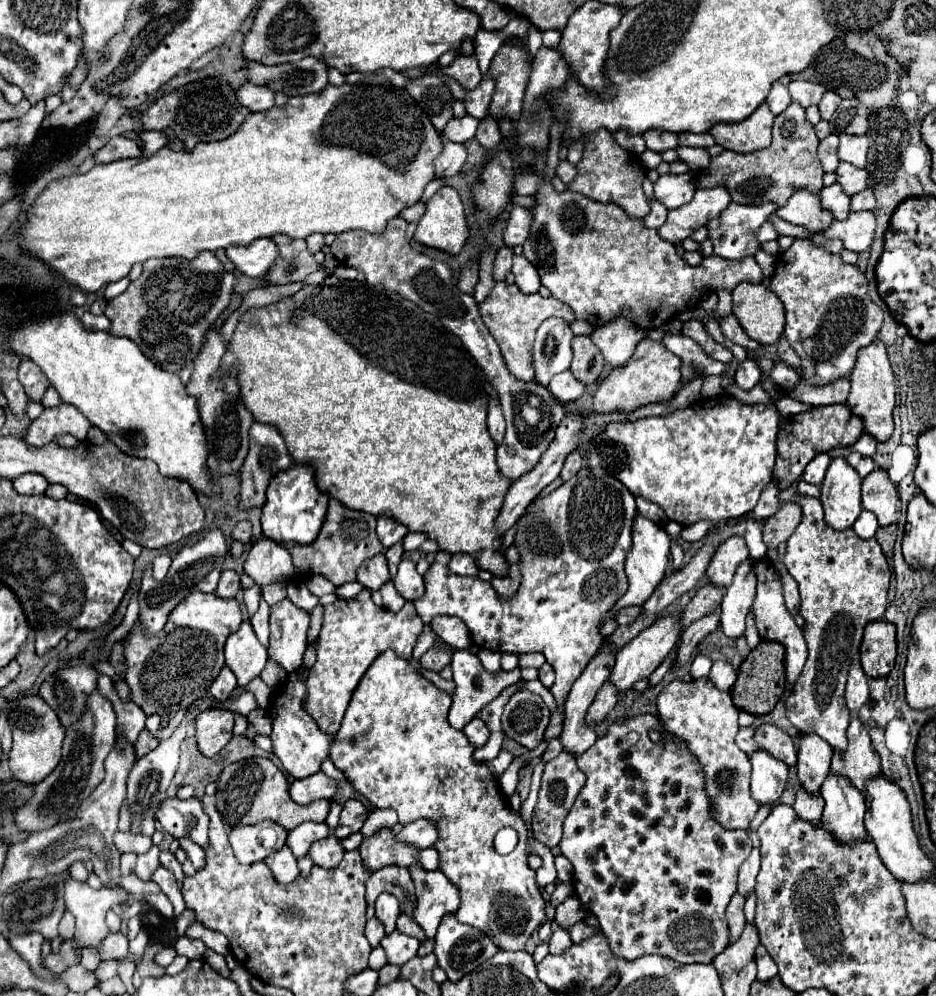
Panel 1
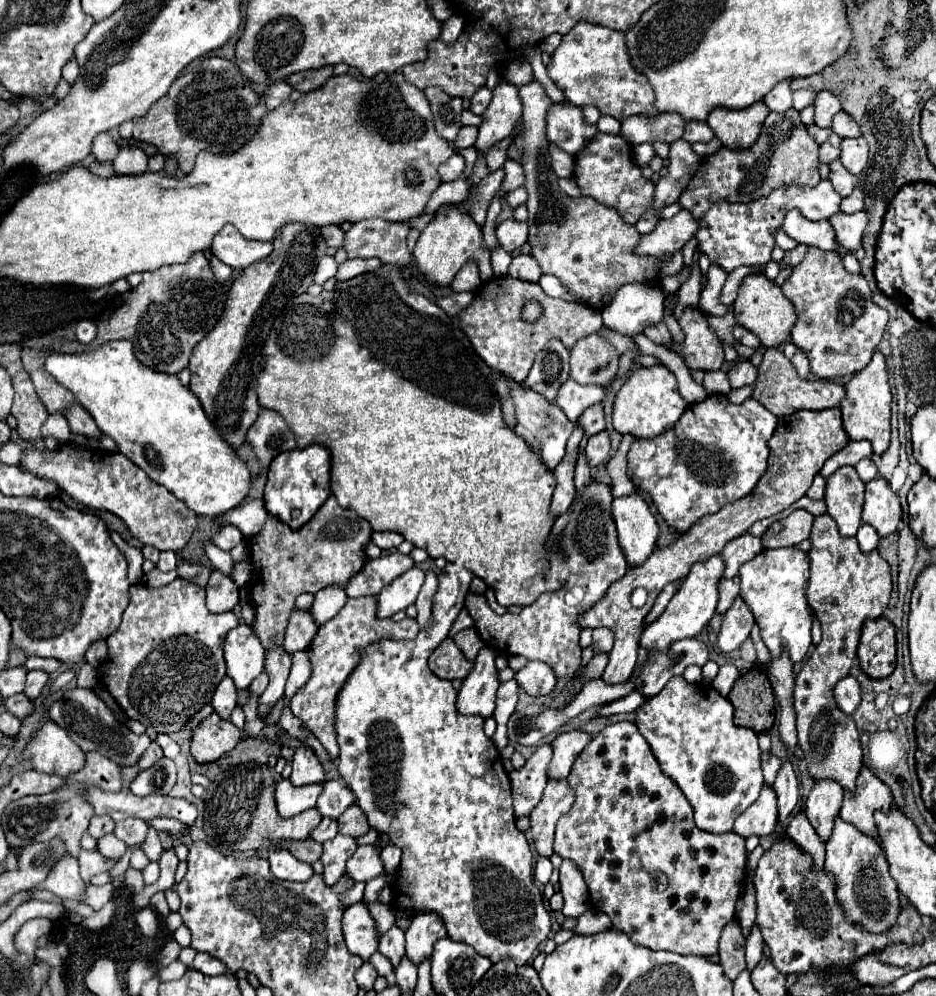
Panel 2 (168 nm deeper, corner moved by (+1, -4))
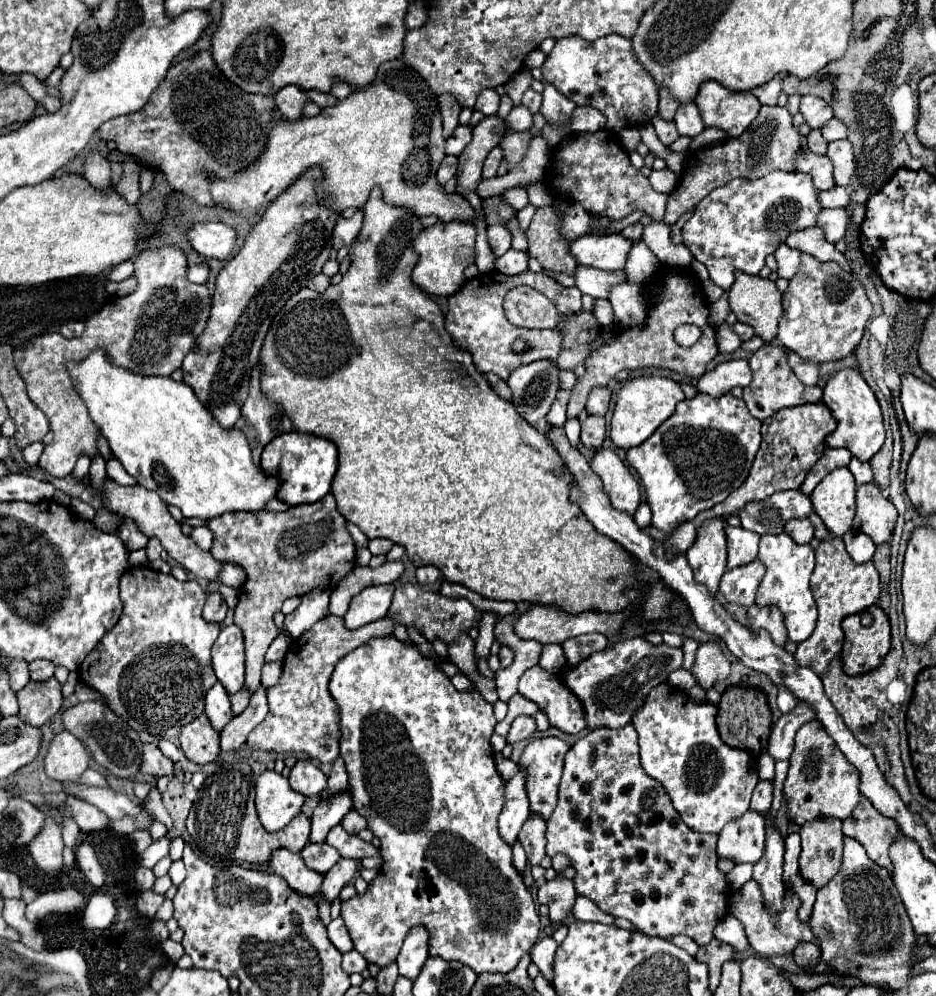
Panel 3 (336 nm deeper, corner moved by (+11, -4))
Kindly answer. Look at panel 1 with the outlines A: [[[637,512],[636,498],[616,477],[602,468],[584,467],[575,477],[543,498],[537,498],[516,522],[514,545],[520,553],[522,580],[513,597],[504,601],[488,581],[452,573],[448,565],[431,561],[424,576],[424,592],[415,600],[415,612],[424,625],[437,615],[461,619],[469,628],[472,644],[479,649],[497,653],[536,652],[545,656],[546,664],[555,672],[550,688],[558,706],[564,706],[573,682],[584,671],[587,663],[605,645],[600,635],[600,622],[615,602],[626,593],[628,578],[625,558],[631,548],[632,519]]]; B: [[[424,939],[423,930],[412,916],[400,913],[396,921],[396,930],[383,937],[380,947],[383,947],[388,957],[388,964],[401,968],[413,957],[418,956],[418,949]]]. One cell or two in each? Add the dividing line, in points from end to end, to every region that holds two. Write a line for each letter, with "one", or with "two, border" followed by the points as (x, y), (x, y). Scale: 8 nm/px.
A: one
B: two, border (396, 930), (398, 929), (404, 934), (414, 936), (420, 942)

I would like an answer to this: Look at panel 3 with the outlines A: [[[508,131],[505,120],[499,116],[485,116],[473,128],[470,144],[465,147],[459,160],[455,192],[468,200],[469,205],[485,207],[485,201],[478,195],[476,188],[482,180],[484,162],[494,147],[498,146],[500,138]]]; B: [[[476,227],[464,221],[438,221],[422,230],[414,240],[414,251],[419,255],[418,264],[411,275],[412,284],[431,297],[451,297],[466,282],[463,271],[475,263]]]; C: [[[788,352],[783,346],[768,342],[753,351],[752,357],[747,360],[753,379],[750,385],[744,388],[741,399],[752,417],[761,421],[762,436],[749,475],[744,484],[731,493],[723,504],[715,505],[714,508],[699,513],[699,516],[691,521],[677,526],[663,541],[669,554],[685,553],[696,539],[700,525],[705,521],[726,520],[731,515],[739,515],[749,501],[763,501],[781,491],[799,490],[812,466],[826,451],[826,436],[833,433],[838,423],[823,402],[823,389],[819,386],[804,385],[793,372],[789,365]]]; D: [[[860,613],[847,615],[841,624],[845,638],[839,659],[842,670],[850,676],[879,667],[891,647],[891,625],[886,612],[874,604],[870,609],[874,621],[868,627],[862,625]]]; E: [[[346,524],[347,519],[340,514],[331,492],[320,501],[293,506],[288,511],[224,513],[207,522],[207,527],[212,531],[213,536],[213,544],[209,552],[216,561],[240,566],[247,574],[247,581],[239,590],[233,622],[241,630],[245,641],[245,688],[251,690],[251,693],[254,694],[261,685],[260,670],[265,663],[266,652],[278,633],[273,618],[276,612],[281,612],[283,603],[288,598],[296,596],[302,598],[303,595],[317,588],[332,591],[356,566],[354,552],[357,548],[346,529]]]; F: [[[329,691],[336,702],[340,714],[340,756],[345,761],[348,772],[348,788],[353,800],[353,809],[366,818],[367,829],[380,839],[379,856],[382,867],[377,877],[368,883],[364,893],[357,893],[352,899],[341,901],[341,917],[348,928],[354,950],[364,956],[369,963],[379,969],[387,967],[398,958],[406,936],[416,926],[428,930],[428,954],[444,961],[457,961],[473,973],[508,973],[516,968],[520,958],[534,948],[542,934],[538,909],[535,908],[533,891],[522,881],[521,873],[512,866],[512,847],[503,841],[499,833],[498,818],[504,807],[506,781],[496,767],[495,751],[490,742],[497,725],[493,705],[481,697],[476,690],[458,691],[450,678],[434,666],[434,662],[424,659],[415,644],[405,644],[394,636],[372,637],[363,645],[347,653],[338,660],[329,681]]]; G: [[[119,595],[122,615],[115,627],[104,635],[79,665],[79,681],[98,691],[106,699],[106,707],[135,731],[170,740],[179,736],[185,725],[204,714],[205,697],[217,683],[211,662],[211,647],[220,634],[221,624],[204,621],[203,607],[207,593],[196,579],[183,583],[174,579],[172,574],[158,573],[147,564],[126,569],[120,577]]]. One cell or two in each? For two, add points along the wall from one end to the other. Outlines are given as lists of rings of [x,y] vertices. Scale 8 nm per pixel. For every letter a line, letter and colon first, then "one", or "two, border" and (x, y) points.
A: one
B: one
C: two, border (822, 402), (806, 402), (788, 406), (774, 412), (761, 422)
D: one
E: one
F: one
G: one

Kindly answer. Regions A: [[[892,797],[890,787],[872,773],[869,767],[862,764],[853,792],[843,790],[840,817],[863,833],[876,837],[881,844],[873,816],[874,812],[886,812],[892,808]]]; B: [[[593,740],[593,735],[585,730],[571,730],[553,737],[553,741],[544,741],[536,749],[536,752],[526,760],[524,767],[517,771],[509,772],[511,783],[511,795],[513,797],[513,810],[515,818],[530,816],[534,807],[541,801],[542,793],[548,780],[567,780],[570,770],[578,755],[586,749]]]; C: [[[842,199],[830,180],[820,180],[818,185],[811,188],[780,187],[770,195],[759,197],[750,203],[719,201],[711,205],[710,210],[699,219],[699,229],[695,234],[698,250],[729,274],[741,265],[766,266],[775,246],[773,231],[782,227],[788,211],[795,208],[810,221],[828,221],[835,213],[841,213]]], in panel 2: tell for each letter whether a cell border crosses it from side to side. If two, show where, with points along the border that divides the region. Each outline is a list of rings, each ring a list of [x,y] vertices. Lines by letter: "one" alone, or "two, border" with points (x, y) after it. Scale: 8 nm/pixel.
A: one
B: two, border (551, 743), (552, 755), (546, 769), (546, 776), (549, 779)
C: one

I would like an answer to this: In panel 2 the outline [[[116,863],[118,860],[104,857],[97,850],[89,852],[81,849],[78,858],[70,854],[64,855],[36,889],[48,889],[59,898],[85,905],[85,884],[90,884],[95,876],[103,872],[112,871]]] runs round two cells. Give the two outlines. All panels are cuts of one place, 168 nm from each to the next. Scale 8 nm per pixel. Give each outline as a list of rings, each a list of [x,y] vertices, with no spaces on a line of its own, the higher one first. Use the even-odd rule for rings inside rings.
[[[81,849],[79,861],[79,876],[84,883],[90,884],[95,876],[103,874],[106,871],[112,871],[116,867],[118,860],[112,860],[104,857],[99,851],[87,851]]]
[[[66,854],[54,865],[54,868],[51,868],[50,874],[46,876],[45,881],[37,885],[36,889],[48,889],[59,898],[85,905],[86,887],[84,886],[84,880],[79,876],[79,861]]]

